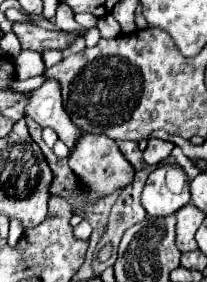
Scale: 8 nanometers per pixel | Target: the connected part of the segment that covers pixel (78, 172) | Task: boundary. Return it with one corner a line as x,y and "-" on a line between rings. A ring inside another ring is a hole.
86,133
80,139
80,145
76,145
76,151
72,151
68,161
70,161
72,173
80,181
80,187
84,191
88,191
88,199
86,199
88,203
96,203
100,197
106,197
106,195
114,193
116,189
128,187
132,183
132,177
134,177
134,167
122,155
116,141
112,141
110,137
104,137
104,135

